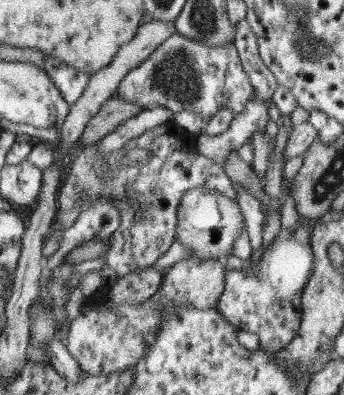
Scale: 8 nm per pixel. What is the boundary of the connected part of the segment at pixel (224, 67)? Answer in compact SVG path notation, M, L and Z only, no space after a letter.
M175 32L157 46L136 69L129 73L116 86L115 94L123 103L135 103L144 109L161 106L179 111L201 113L209 120L217 111L227 107L238 114L255 96L255 89L248 73L241 69L239 52L234 42L225 42L219 46L209 46Z

